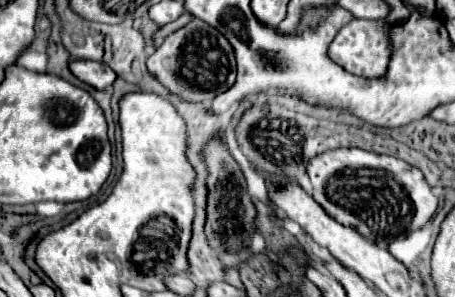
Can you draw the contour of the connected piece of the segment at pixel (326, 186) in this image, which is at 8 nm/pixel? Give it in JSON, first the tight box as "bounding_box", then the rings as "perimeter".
{"bounding_box":[306,148,438,242],"perimeter":[[[360,148],[326,150],[306,164],[312,196],[340,224],[356,228],[374,242],[392,242],[406,230],[422,228],[436,212],[438,198],[432,194],[422,172],[400,158]]]}

